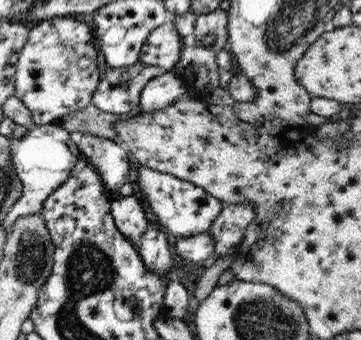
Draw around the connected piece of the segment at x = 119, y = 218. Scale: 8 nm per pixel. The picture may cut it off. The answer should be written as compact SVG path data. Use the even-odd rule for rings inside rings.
M120 195L110 201L110 213L117 230L138 248L139 235L143 234L148 220L143 206L135 195Z

